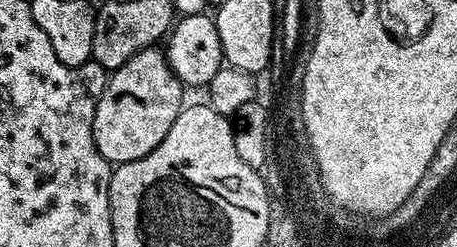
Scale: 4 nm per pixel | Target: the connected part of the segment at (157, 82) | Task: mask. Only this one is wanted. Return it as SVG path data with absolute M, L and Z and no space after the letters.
M153 47L138 51L122 67L111 70L108 84L98 99L92 134L98 151L109 163L142 159L154 151L166 139L166 131L170 131L186 104L185 86L177 79L169 58L158 50Z

